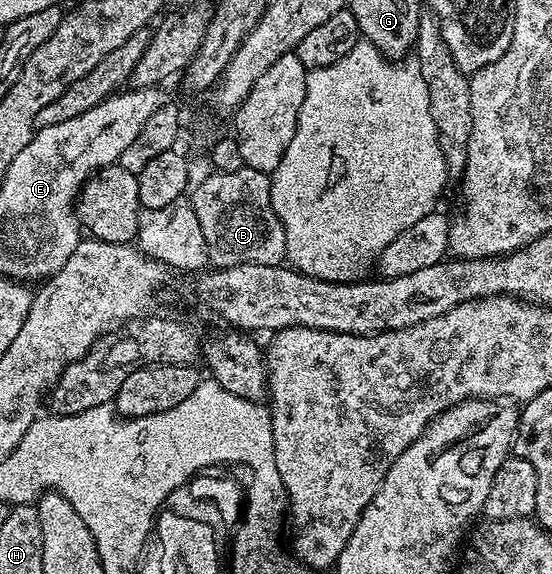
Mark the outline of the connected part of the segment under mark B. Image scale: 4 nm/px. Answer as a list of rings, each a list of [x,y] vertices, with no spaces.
[[[243,166],[237,173],[215,171],[210,173],[199,184],[194,184],[189,195],[193,213],[197,213],[197,221],[201,225],[201,233],[205,233],[207,257],[212,268],[232,267],[233,265],[273,265],[280,266],[286,260],[285,229],[273,209],[271,200],[271,177],[266,171],[258,171]]]

